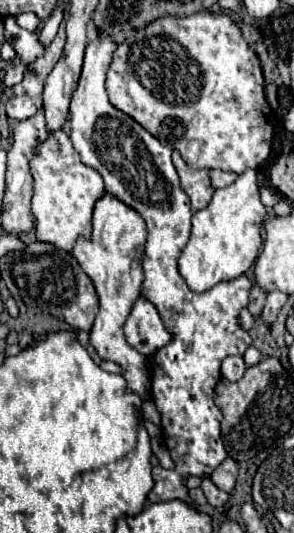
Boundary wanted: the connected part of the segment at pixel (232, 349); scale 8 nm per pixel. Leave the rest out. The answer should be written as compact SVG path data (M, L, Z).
M98 36L96 40L92 40L86 46L82 76L80 76L76 92L72 94L72 104L70 104L70 140L76 148L76 152L80 154L82 162L100 172L100 176L106 182L106 192L120 202L132 202L132 208L146 222L148 238L146 238L146 250L144 250L144 260L142 260L142 268L144 268L142 296L156 306L156 310L164 322L164 328L172 334L172 340L152 354L152 368L154 368L152 398L154 398L154 404L162 416L162 436L164 436L166 448L174 460L172 470L164 470L160 466L152 468L154 488L148 494L148 502L158 504L158 502L180 500L180 502L192 504L192 500L188 496L188 488L186 488L186 478L188 476L206 478L226 458L226 450L224 450L224 444L220 438L222 414L214 406L214 386L220 380L222 360L230 354L243 356L246 348L252 346L252 336L242 328L242 324L238 320L240 310L248 306L252 282L246 276L240 276L232 282L220 282L204 294L194 294L186 286L184 278L180 276L178 256L180 256L180 250L186 246L186 242L190 238L190 230L192 230L190 198L182 190L176 168L172 164L172 158L170 158L172 148L160 144L150 132L146 132L140 124L136 124L136 120L132 120L130 116L126 116L124 112L116 110L110 104L104 82L106 82L106 72L108 72L114 50L116 50L116 44L112 40L108 40L106 36Z

